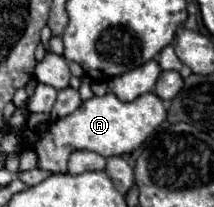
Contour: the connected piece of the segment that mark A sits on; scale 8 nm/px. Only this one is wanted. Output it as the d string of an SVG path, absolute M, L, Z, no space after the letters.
M154 92L138 96L134 102L122 102L114 94L94 96L66 118L56 120L48 134L40 136L40 142L34 146L38 154L38 168L44 168L54 174L64 174L68 158L74 150L92 150L104 158L124 156L142 146L142 142L166 120L166 108Z

